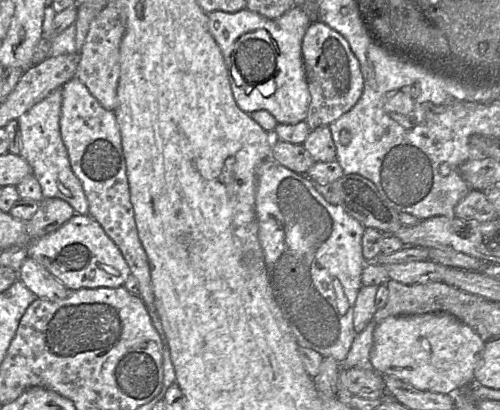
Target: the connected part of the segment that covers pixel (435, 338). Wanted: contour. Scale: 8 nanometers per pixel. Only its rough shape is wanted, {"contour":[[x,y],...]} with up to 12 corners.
{"contour":[[446,312],[375,325],[383,376],[454,394],[474,382],[484,343]]}

